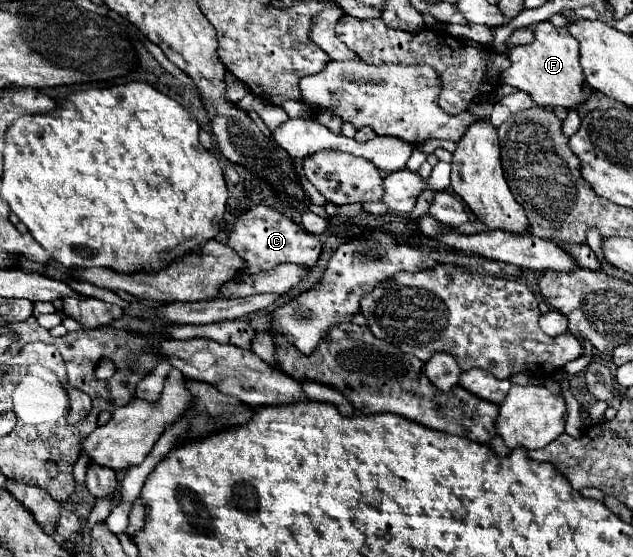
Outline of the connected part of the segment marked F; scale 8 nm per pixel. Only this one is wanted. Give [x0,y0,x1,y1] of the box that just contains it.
[503,21,585,107]

